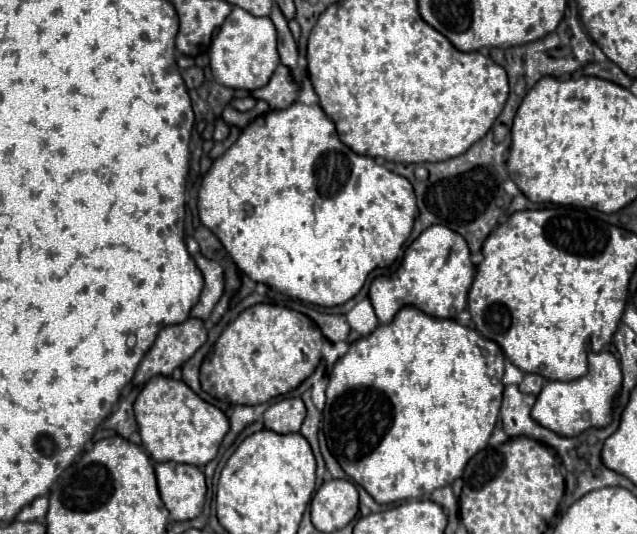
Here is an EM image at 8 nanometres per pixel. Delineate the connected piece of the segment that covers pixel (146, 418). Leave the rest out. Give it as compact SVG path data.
M157 375L149 379L137 395L133 411L143 447L155 461L177 461L205 467L217 455L217 449L229 431L229 419L219 407L203 401L189 389L189 385L185 385L185 381L173 377Z

